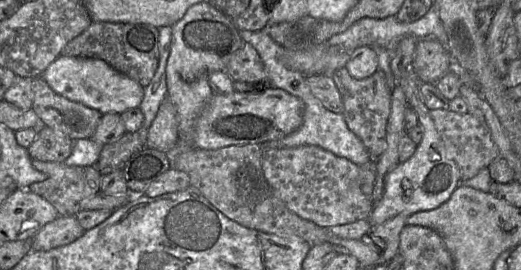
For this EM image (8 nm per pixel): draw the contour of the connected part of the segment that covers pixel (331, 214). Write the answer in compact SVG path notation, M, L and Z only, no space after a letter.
M305 145L282 149L266 146L263 148L262 169L275 195L284 202L290 211L321 227L331 228L358 220L369 220L375 205L371 197L375 174L370 169L361 168L348 159L338 157L318 146Z

